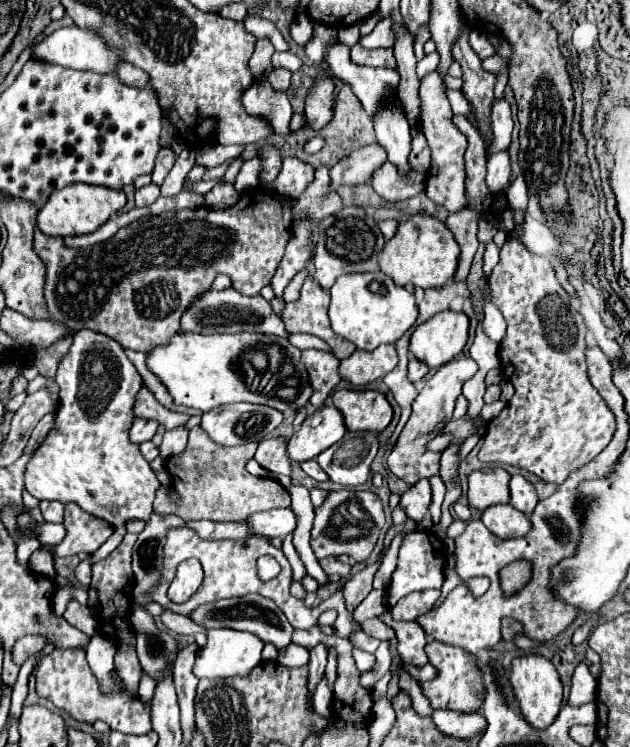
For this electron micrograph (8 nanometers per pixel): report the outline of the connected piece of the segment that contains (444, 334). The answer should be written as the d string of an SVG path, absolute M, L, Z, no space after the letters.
M442 311L418 325L410 337L410 353L430 369L452 361L468 341L468 317Z

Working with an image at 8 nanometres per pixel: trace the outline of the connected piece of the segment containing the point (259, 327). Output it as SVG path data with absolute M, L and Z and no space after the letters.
M208 289L204 291L204 295L200 295L200 299L196 299L192 303L192 307L188 307L188 311L184 311L184 317L180 317L180 331L194 331L200 335L210 335L210 333L238 333L238 331L258 331L264 335L276 335L276 337L288 337L284 323L280 321L280 317L274 313L274 309L270 307L270 303L262 297L246 297L240 295L236 289L224 289L224 291L216 291L216 289Z

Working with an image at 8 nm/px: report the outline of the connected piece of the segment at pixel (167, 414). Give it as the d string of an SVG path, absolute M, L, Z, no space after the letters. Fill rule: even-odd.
M142 385L142 391L138 391L138 395L136 395L134 413L138 417L144 417L144 419L154 419L154 421L162 423L166 429L172 429L172 427L178 427L178 425L185 425L190 418L189 415L170 411L164 405L160 405L156 401L156 397L152 395L152 391L146 385Z

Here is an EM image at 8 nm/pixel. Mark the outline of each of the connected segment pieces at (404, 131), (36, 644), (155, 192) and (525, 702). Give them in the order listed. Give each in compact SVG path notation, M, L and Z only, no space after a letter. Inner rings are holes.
M396 103L384 107L384 111L380 111L374 117L374 129L380 147L384 147L388 155L388 161L398 167L402 177L406 177L412 171L408 163L408 155L412 149L410 147L412 135L410 135L410 125L404 119L404 111Z
M38 635L22 637L22 639L18 639L18 643L14 645L12 661L20 667L26 659L30 659L30 657L32 657L34 653L38 653L42 647L44 647L44 639L42 639L42 637L38 637Z
M150 183L142 189L136 189L136 207L146 207L146 205L152 205L156 199L160 197L160 187Z
M538 655L514 659L512 671L510 671L510 683L512 683L512 691L514 691L514 697L518 701L518 707L520 707L520 713L524 715L524 719L536 729L550 727L562 705L560 677L558 677L556 667L550 663L550 659L538 657Z

